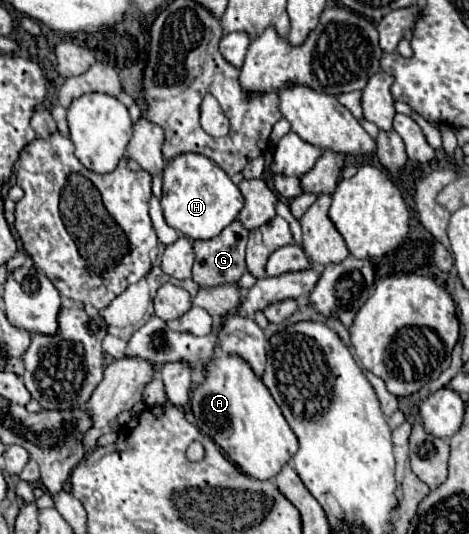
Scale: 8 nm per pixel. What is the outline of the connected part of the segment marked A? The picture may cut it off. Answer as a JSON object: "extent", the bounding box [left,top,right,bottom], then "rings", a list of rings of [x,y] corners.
{"extent":[190,355,298,481],"rings":[[[236,355],[214,357],[204,375],[204,383],[200,383],[190,397],[200,431],[218,443],[248,477],[260,481],[274,479],[284,463],[290,461],[292,453],[298,451],[298,439],[270,391],[254,375],[250,365]]]}

